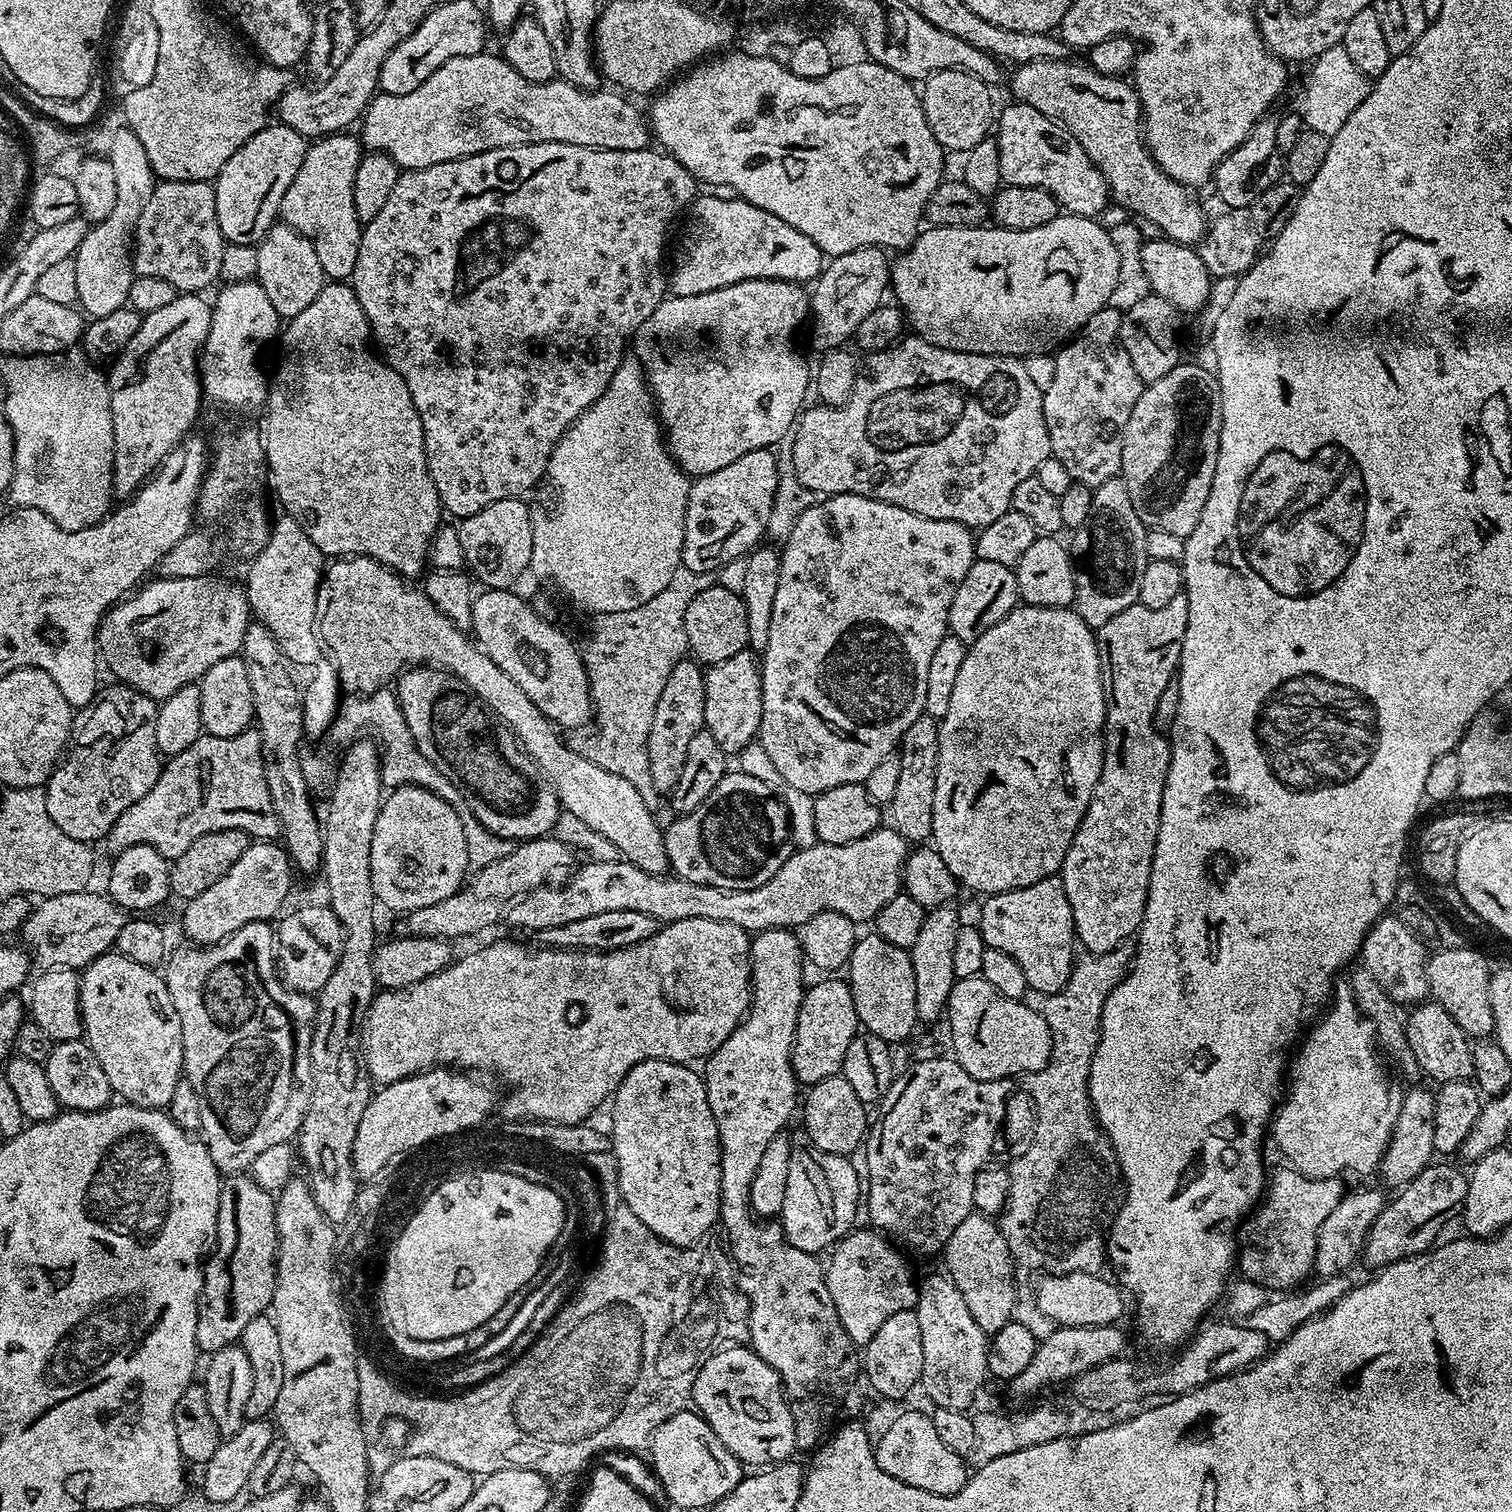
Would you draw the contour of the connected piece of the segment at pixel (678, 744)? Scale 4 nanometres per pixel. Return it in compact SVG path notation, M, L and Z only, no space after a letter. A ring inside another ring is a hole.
M685 658L676 664L666 686L662 686L662 694L658 698L656 709L646 728L648 776L658 791L665 794L675 792L682 778L682 770L686 767L686 753L690 750L690 738L694 738L694 734L698 734L703 728L704 672L699 663Z

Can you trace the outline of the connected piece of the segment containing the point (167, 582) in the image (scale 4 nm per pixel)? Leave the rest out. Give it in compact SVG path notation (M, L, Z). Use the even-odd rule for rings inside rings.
M220 574L163 577L147 584L105 613L97 632L97 643L103 661L105 658L121 683L138 689L152 699L161 700L182 686L199 681L206 670L214 666L214 662L222 662L222 658L241 651L244 636L250 627L250 609L245 585L223 580Z

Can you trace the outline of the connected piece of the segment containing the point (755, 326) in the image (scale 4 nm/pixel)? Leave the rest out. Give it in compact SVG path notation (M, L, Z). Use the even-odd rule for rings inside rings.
M743 280L697 296L669 295L656 307L654 314L650 314L650 318L646 318L646 322L640 324L638 356L650 379L650 387L654 393L655 403L658 405L658 416L666 429L666 442L672 455L676 457L677 464L688 473L689 477L705 476L714 470L722 470L722 466L728 466L735 459L742 458L742 454L750 454L750 450L772 448L784 435L787 437L793 431L805 407L806 386L810 383L810 364L808 368L803 354L796 349L796 331L799 330L800 323L803 320L805 323L810 316L809 293L803 292L800 288L803 287L799 283L787 280Z

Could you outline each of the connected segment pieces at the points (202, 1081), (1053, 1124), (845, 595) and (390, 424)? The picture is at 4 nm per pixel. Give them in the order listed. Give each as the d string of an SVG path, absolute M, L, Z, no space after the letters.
M254 922L247 924L238 930L233 936L227 936L216 944L207 946L187 946L180 948L167 957L162 968L164 985L170 990L170 998L174 1002L174 1010L178 1010L179 1021L182 1024L182 1058L184 1059L183 1079L188 1081L198 1094L199 1109L201 1111L201 1128L204 1145L208 1147L210 1158L214 1158L214 1166L224 1174L240 1174L248 1170L259 1154L265 1153L270 1146L278 1146L279 1143L287 1144L301 1131L296 1124L296 1108L292 1108L292 1055L298 1051L296 1037L292 1034L292 1021L286 1013L280 1009L275 995L264 985L260 972L256 969L256 960L252 957L252 948L248 944L264 944L274 936L274 928L268 922Z
M1128 946L1115 948L1112 952L1081 951L1072 961L1072 973L1060 992L1045 994L1029 991L1026 1003L1035 1012L1040 1012L1052 1035L1052 1053L1048 1064L1041 1072L1031 1073L1026 1080L1026 1091L1036 1103L1036 1129L1034 1138L1018 1159L1010 1165L1010 1194L1002 1213L1002 1231L1009 1245L1016 1246L1016 1228L1036 1236L1036 1244L1048 1252L1048 1262L1058 1263L1063 1273L1090 1272L1099 1273L1106 1262L1106 1230L1101 1224L1109 1219L1106 1208L1111 1204L1116 1190L1120 1188L1122 1178L1116 1156L1109 1145L1092 1146L1100 1138L1099 1125L1091 1115L1088 1101L1088 1064L1096 1053L1096 1043L1100 1037L1100 1015L1102 1006L1112 987L1128 971L1133 949Z
M842 492L821 500L824 500L821 504L813 503L805 512L796 516L796 525L793 526L784 548L782 547L778 590L774 590L774 610L770 614L769 641L762 653L762 718L758 733L758 743L766 750L766 754L770 754L778 774L782 774L782 778L786 778L790 786L810 794L813 798L834 786L867 782L878 762L882 762L882 758L893 755L899 749L900 739L905 731L925 713L930 657L934 655L938 642L942 642L942 638L949 635L950 602L962 578L966 578L973 560L976 559L974 532L965 524L922 518L910 510L902 510L893 504L858 494Z
M344 282L325 283L319 298L310 302L310 306L306 306L306 310L302 310L302 314L291 317L283 325L282 335L278 340L279 344L281 350L285 352L285 356L281 358L276 373L273 376L271 373L268 399L262 405L262 413L264 412L262 435L271 491L276 491L276 496L280 499L280 504L286 510L287 515L299 522L304 533L310 538L310 542L314 542L314 546L318 546L318 550L326 558L347 558L353 554L368 556L369 559L376 560L377 563L395 570L404 578L416 576L420 571L423 573L425 571L424 559L426 561L429 559L434 537L442 527L442 521L440 521L442 509L438 490L434 486L426 462L422 418L414 406L414 398L410 398L410 390L406 386L406 382L374 351L373 345L370 343L366 316L362 314L362 306L356 301L352 287Z

